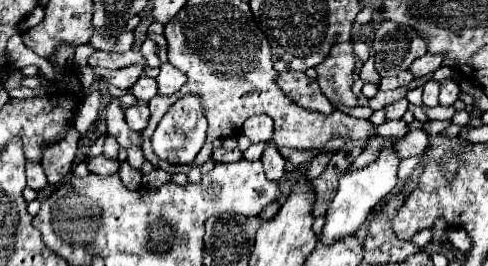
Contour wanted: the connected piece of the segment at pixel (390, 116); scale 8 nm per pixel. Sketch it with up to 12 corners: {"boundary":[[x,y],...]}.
{"boundary":[[406,98],[386,108],[386,120],[400,120],[408,108]]}

